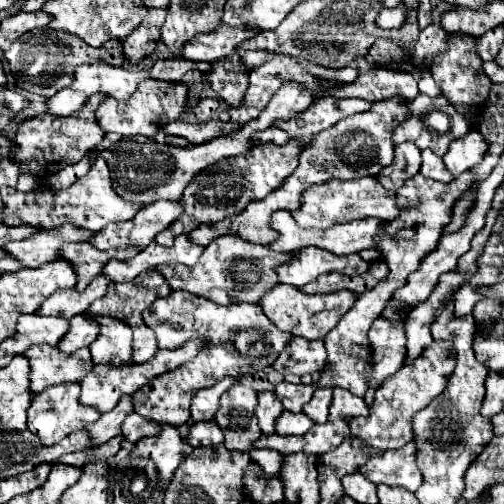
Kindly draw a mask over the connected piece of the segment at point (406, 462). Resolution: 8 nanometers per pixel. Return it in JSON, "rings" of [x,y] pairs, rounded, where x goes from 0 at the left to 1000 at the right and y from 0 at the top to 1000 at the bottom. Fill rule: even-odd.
{"rings":[[[813,875],[786,895],[770,891],[758,907],[742,907],[718,923],[714,938],[738,958],[802,966],[821,978],[837,958],[837,938],[825,927],[825,879]]]}

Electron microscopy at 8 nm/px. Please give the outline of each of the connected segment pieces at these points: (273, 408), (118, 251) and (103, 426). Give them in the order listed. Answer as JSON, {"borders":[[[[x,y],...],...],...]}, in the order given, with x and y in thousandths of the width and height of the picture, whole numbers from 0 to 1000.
{"borders":[[[[524,776],[512,784],[512,808],[504,815],[504,823],[512,827],[512,839],[516,839],[516,851],[520,851],[520,863],[544,863],[544,843],[548,843],[548,831],[560,823],[563,808],[560,800],[548,792],[548,784],[540,776]]],[[[135,482],[131,490],[123,490],[123,514],[135,514],[151,530],[155,542],[151,573],[167,577],[218,514],[258,514],[274,498],[278,498],[274,490],[230,490],[198,498],[179,482]]],[[[246,784],[222,815],[202,819],[202,827],[198,827],[190,839],[183,839],[183,847],[175,847],[175,855],[179,855],[179,863],[183,863],[183,879],[187,879],[187,883],[202,883],[202,879],[210,879],[214,871],[238,863],[242,839],[246,839],[246,831],[250,831],[258,819],[266,819],[262,784]]]]}

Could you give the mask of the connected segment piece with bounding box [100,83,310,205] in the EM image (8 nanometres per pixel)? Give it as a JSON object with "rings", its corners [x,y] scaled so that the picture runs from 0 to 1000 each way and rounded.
{"rings":[[[563,165],[563,173],[548,185],[540,208],[532,208],[508,236],[492,240],[488,248],[480,248],[472,260],[464,260],[456,268],[437,268],[409,284],[369,288],[369,292],[313,284],[286,268],[242,272],[234,284],[206,296],[198,308],[210,315],[210,323],[218,331],[222,367],[230,371],[230,383],[242,387],[246,395],[270,399],[270,403],[290,403],[290,407],[306,403],[313,395],[357,395],[365,383],[365,371],[373,371],[401,335],[409,335],[425,323],[437,323],[440,315],[464,312],[464,308],[488,308],[500,296],[504,264],[540,252],[556,236],[575,236],[575,232],[599,224],[611,212],[611,204],[615,204],[611,181],[587,173],[587,165]]]}

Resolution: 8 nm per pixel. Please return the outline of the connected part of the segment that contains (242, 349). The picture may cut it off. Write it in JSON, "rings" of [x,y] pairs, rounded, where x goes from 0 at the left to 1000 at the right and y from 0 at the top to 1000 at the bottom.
{"rings":[[[341,577],[341,585],[325,593],[310,593],[286,617],[282,629],[286,629],[286,641],[294,641],[294,649],[310,657],[317,692],[349,692],[373,669],[385,669],[385,665],[409,669],[421,677],[421,685],[401,692],[389,704],[389,712],[302,752],[278,776],[270,776],[270,819],[278,815],[278,823],[294,831],[349,843],[349,847],[365,843],[377,831],[377,796],[397,772],[421,768],[444,748],[496,744],[496,736],[504,740],[540,724],[579,673],[575,661],[556,657],[524,625],[516,605],[460,601],[452,609],[440,609],[413,593],[377,585],[373,577]]]}

